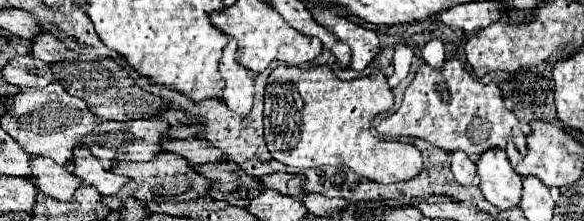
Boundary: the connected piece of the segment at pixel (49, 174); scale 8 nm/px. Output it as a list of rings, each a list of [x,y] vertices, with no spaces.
[[[38,156],[38,158],[32,158],[32,164],[34,164],[34,172],[30,174],[30,178],[50,198],[64,200],[64,202],[74,200],[76,190],[86,186],[76,174],[72,174],[60,164],[54,164],[54,160],[50,158]]]

